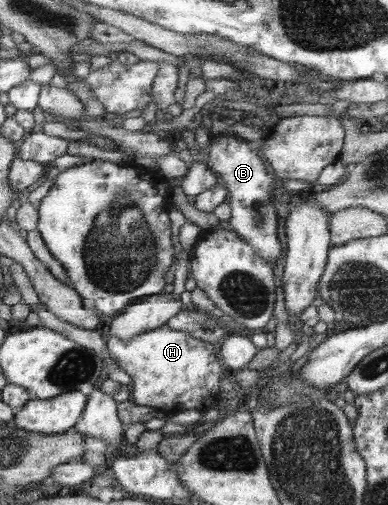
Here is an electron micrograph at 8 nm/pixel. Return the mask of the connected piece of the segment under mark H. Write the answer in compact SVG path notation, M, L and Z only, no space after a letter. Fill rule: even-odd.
M164 325L126 341L111 335L106 345L117 367L132 377L133 402L166 414L188 409L204 413L216 405L220 379L226 375L226 369L220 365L216 349L210 343Z

